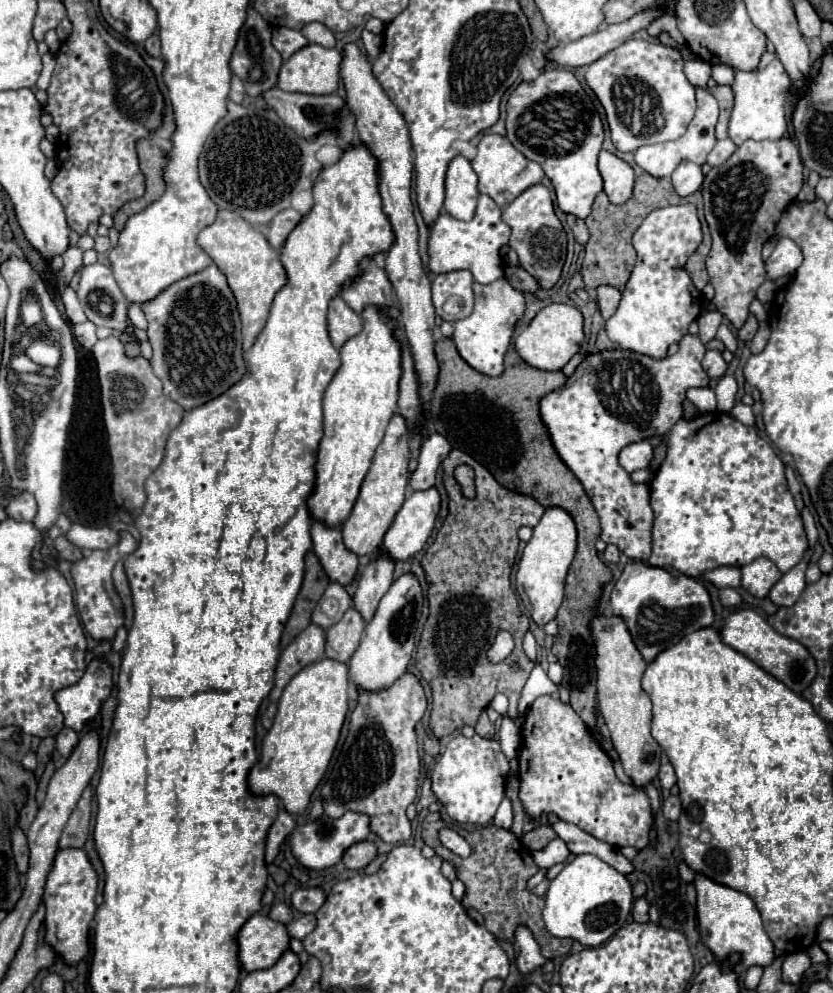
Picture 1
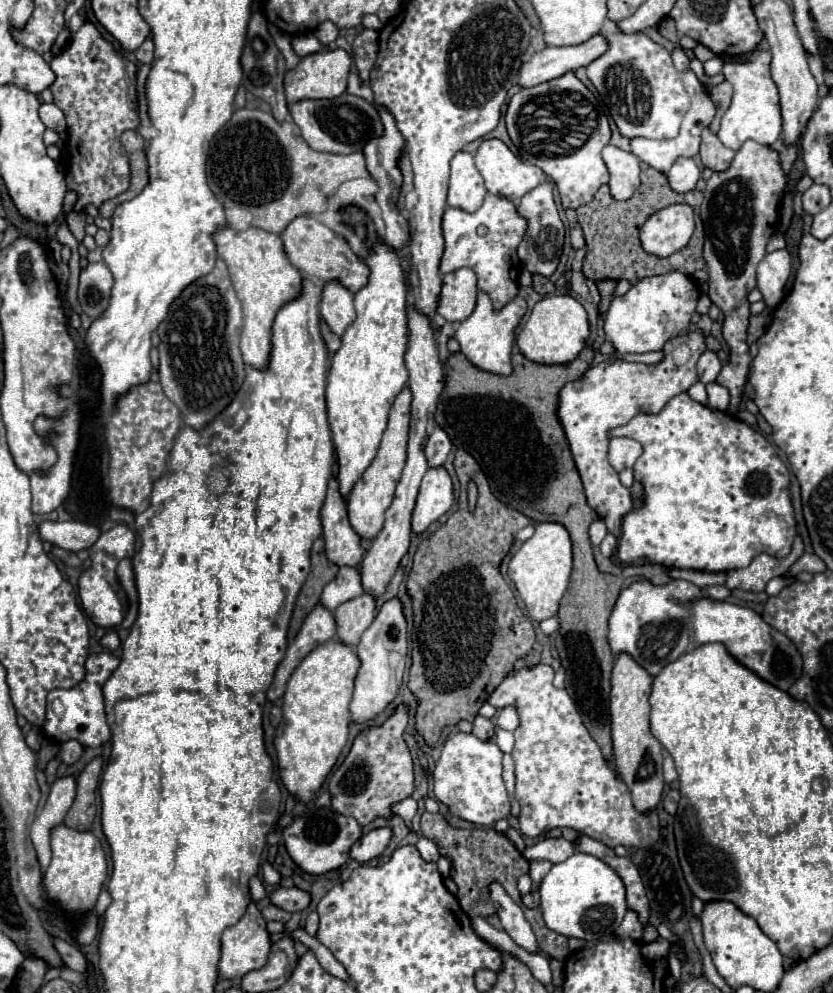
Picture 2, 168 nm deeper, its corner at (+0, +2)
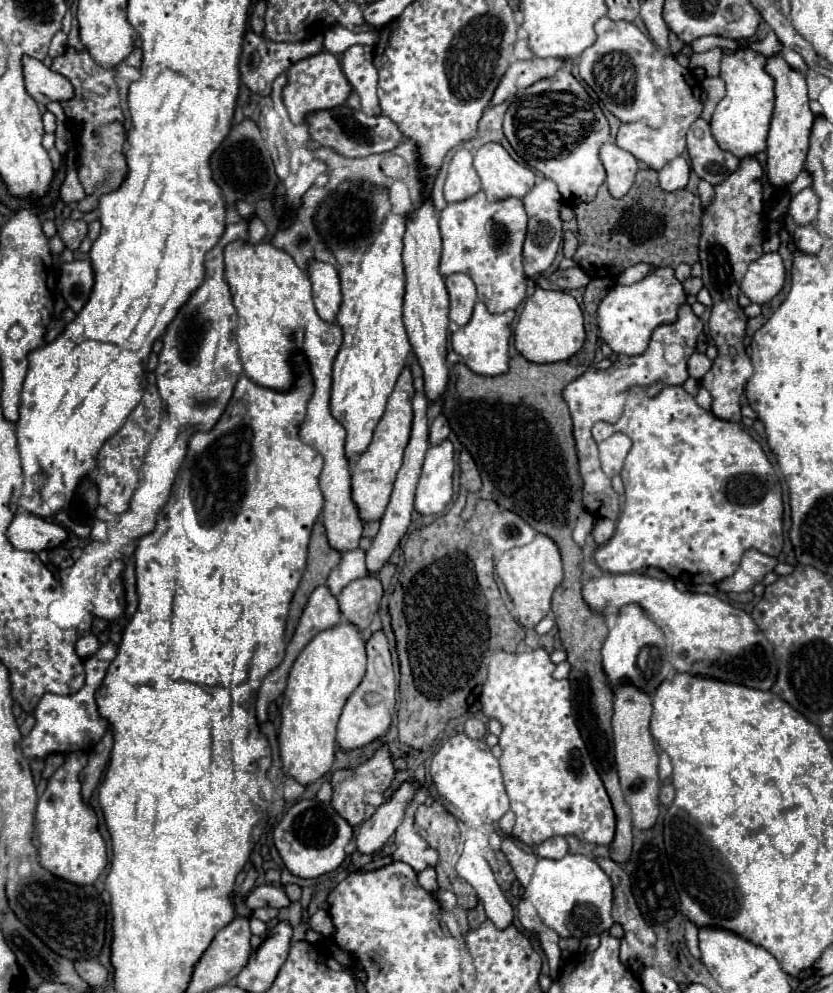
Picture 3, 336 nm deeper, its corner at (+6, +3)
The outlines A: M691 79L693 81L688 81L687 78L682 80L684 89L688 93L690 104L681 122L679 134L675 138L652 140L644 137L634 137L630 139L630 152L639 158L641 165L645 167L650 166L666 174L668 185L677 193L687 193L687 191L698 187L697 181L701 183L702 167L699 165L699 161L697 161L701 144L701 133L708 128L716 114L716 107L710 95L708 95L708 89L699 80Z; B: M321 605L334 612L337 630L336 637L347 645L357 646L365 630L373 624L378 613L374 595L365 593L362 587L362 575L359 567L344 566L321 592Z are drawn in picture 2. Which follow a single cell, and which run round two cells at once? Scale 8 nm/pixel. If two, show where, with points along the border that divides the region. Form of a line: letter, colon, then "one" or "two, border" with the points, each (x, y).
A: two, border (696, 159), (680, 156), (665, 173)
B: two, border (363, 592), (344, 600), (333, 611)

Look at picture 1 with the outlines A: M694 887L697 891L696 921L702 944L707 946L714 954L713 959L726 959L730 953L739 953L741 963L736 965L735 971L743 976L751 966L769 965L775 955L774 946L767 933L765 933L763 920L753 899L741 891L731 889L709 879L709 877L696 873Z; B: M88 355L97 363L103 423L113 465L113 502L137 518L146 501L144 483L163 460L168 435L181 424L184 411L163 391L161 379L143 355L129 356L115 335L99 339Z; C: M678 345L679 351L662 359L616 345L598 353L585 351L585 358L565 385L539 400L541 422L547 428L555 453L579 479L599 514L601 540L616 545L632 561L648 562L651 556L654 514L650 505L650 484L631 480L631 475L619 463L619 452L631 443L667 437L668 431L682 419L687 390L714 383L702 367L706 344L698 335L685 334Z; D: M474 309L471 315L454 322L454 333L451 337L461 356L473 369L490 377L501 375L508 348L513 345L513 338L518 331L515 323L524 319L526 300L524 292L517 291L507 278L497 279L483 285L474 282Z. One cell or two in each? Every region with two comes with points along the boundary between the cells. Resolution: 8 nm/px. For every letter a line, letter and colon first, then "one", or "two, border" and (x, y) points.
A: one
B: one
C: one
D: one

